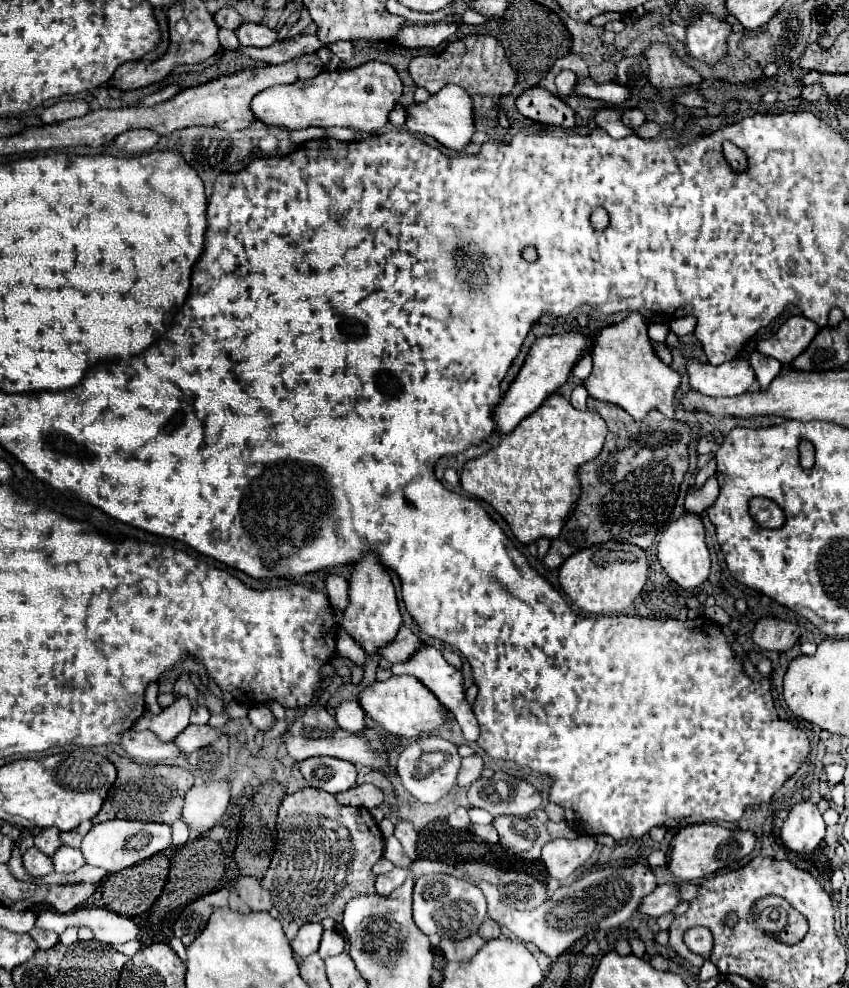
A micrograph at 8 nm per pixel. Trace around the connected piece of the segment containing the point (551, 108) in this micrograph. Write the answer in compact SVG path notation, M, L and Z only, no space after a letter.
M544 88L526 90L522 96L518 96L516 106L522 116L542 124L572 128L576 122L572 108Z

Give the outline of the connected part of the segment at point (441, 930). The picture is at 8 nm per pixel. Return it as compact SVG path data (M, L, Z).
M432 874L416 880L414 886L414 922L424 934L438 934L450 940L462 940L478 930L486 918L486 898L482 890L450 874Z

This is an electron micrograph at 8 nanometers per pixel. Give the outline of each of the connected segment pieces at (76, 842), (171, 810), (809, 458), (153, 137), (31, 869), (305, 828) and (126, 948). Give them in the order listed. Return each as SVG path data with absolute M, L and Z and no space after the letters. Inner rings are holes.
M86 820L86 822L82 822L78 828L74 828L74 830L70 830L70 832L62 832L62 834L60 834L60 838L62 838L62 842L64 842L66 846L80 848L80 842L82 842L84 834L90 830L90 826L92 826L92 822L90 822L90 820Z
M110 754L108 756L116 770L118 778L114 786L108 792L108 798L94 816L94 824L114 820L114 818L124 818L124 820L138 820L138 822L160 822L160 824L172 824L182 818L182 806L184 806L184 796L186 790L194 784L194 776L180 768L180 766L150 766L150 764L136 764L124 756Z
M802 440L799 445L799 453L800 453L800 459L799 464L803 468L810 469L814 465L815 462L815 450L813 446L805 441Z
M130 130L120 134L114 144L124 150L124 152L132 152L132 154L142 154L148 152L156 146L156 142L160 140L158 134L154 134L152 130Z
M28 848L26 854L22 856L22 860L24 860L24 868L34 878L42 878L42 876L46 876L46 874L50 874L54 870L52 858L46 856L46 854L42 854L36 848Z
M304 786L294 794L288 794L278 810L278 840L276 852L272 856L272 864L262 878L262 886L272 892L274 906L280 916L288 922L296 922L298 926L308 922L322 922L332 916L340 920L344 906L358 894L374 894L376 876L372 874L372 866L384 854L384 838L374 822L372 814L366 808L340 806L332 794L318 790L314 786Z
M136 939L124 944L116 945L114 948L127 956L132 957L143 948L143 945L145 946L145 943L141 939L140 941Z

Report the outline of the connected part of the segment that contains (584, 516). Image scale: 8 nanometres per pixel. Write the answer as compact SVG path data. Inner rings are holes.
M588 398L588 410L598 412L606 424L608 424L608 436L604 442L604 448L600 450L596 460L590 460L578 468L578 480L580 480L580 498L566 520L562 532L558 538L552 540L550 550L542 558L544 566L548 568L560 568L560 564L574 552L582 550L590 544L602 544L602 542L628 542L640 548L650 548L656 540L656 534L662 526L666 526L678 498L680 482L688 470L688 442L690 442L690 428L678 420L666 418L660 410L650 410L642 422L630 418L626 410L620 406L610 406L608 402L598 402L594 398Z

